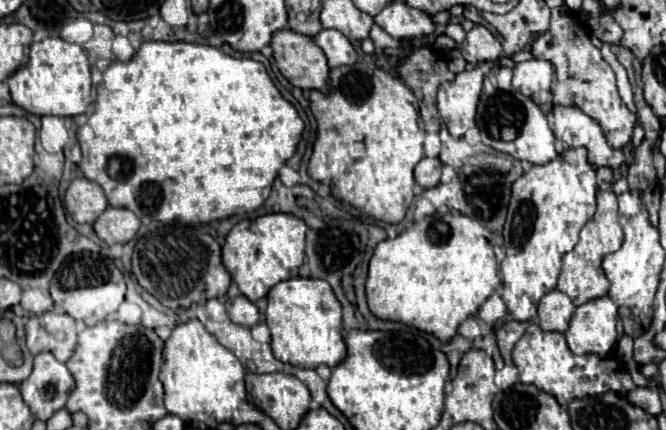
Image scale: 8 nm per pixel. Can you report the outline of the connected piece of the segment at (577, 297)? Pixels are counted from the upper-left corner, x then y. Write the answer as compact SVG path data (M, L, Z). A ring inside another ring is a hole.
M600 190L596 194L596 204L598 206L596 206L594 218L582 228L580 240L574 246L574 250L564 256L564 264L562 264L562 272L558 274L556 288L546 288L546 293L558 289L560 292L568 294L574 306L586 304L594 298L600 298L600 296L608 294L610 282L608 282L606 274L602 270L602 260L604 260L606 254L616 252L622 246L622 238L624 238L622 226L618 222L618 198L616 198L616 194L612 190L604 190L604 192Z

